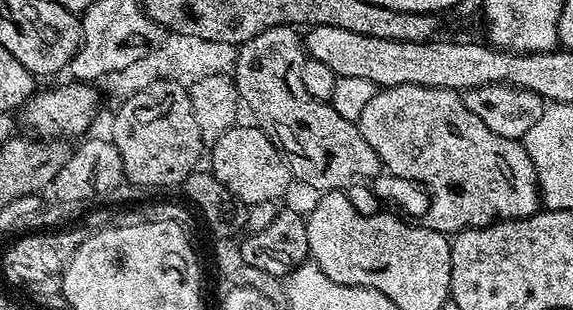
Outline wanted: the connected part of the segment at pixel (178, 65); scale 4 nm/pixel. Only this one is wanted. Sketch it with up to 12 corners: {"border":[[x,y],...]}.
{"border":[[170,33],[104,85],[124,101],[155,81],[234,72],[238,46]]}

